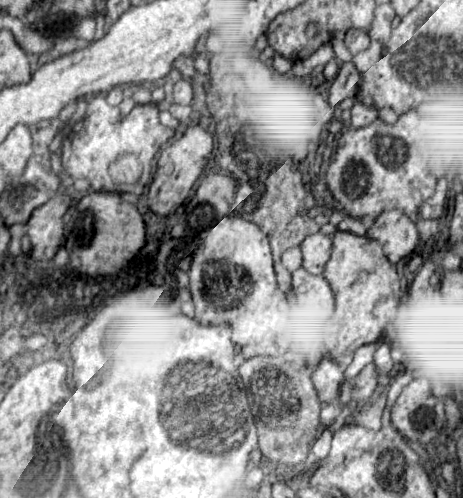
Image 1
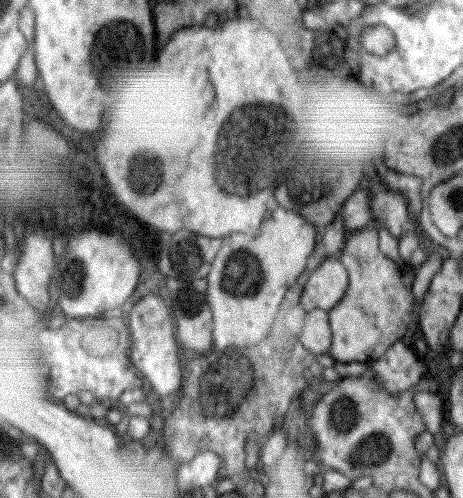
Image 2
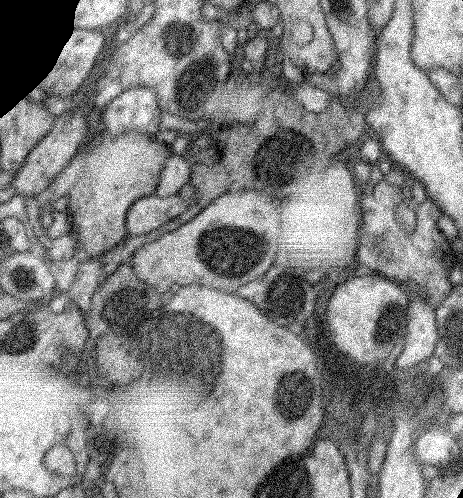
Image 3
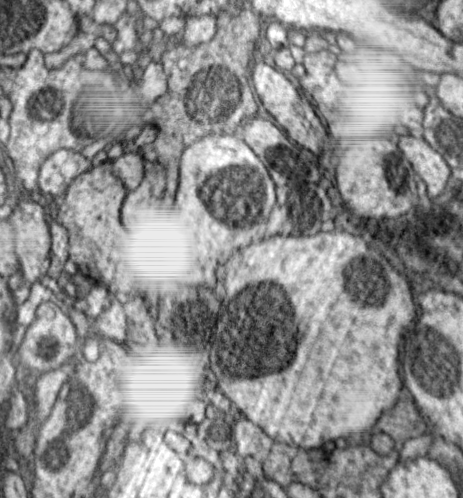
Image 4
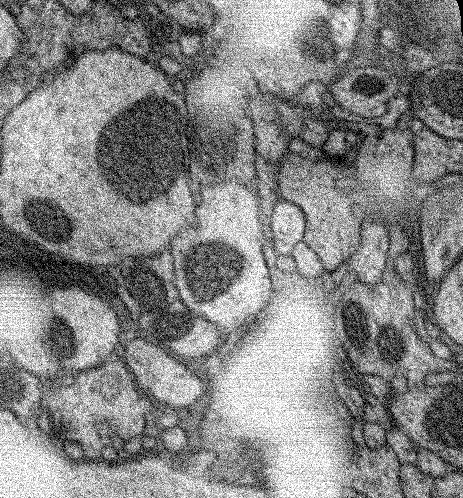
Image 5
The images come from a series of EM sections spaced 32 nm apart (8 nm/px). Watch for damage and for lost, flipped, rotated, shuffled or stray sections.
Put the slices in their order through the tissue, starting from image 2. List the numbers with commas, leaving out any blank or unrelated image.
2, 1, 5, 3, 4

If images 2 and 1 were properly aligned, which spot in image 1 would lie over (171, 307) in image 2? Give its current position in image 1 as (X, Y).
(184, 207)

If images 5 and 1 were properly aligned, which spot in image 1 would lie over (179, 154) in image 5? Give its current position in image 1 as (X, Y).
(236, 393)

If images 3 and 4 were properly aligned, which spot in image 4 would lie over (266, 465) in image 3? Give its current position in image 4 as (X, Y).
(390, 351)

